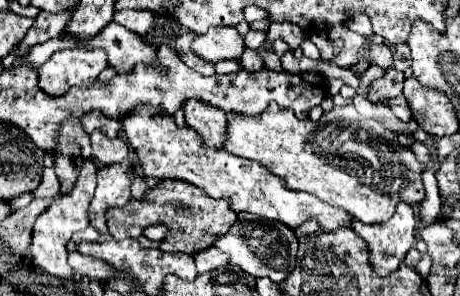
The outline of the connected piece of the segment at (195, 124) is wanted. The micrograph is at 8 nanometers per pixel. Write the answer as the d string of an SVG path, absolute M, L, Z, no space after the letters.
M190 98L184 102L186 124L202 134L208 148L222 148L226 138L226 112L212 104Z

